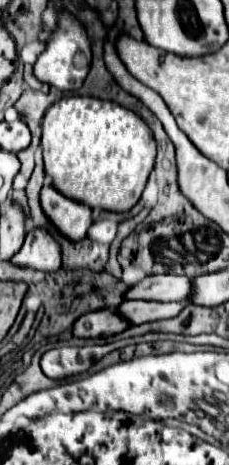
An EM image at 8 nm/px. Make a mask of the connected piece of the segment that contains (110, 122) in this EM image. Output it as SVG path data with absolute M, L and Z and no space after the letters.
M69 96L67 100L55 102L43 118L41 146L45 172L53 178L53 186L61 194L73 200L81 200L91 208L113 212L125 212L137 204L155 164L155 138L149 126L135 112L93 96Z

